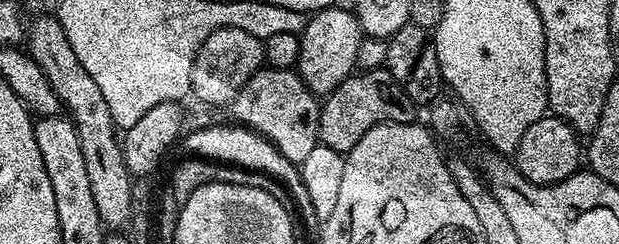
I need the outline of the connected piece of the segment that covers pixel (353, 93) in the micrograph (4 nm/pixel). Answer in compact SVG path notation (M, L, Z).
M356 70L322 100L319 108L319 141L322 146L346 153L357 145L357 141L361 141L361 137L365 137L365 133L369 133L369 129L377 125L416 122L415 111L415 102L388 71Z

